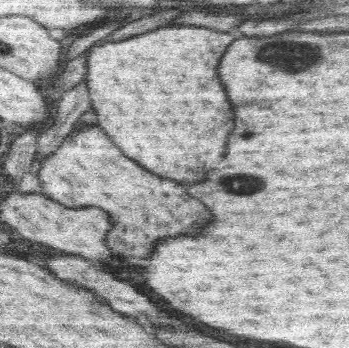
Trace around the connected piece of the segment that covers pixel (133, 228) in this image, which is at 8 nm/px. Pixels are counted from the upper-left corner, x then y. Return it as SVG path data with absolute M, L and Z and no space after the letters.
M99 125L83 126L80 130L73 129L63 140L58 150L52 154L51 157L40 161L38 173L33 175L38 180L40 192L65 206L93 206L106 211L112 219L112 226L106 233L105 246L113 254L122 255L124 258L119 257L122 262L126 261L126 263L141 269L145 265L145 261L142 259L147 257L147 249L153 247L155 239L165 237L165 235L195 231L211 219L211 213L205 209L205 205L201 201L193 199L191 195L187 195L183 185L169 181L169 179L163 181L161 177L157 179L157 175L153 175L151 171L139 165L135 160L126 157Z

